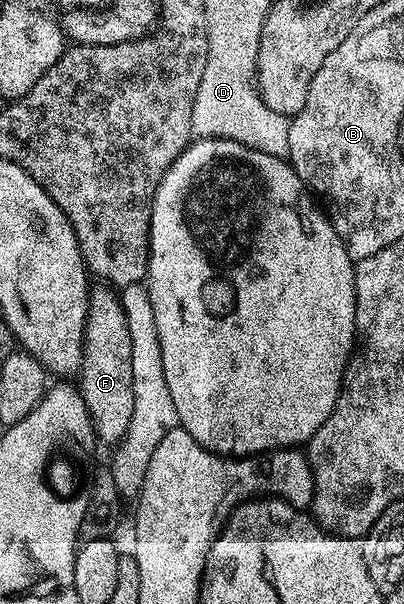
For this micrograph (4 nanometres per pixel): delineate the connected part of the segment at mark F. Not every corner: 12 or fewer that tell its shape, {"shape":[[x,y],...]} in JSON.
{"shape":[[112,288],[89,294],[79,388],[96,440],[135,411],[131,334]]}

